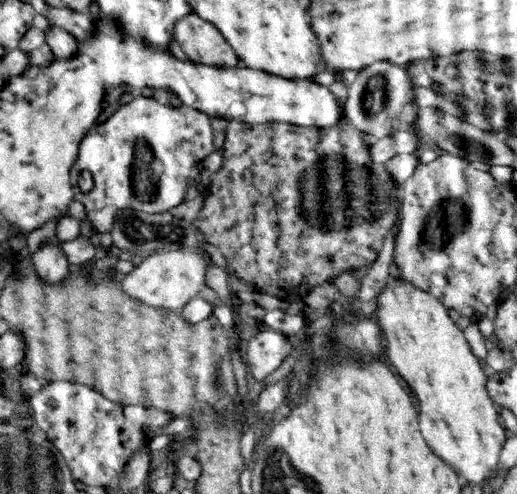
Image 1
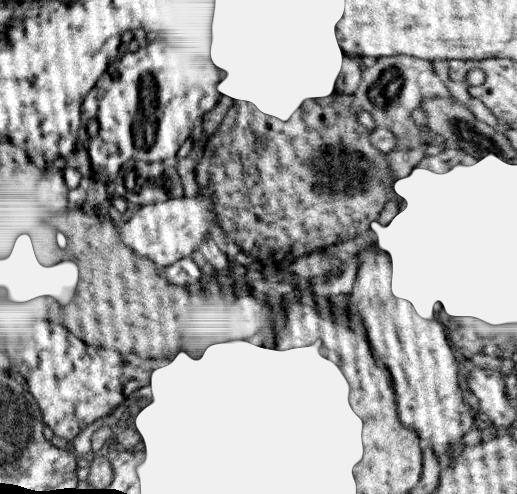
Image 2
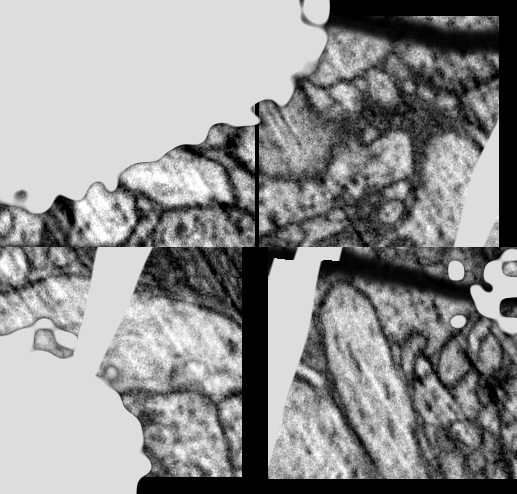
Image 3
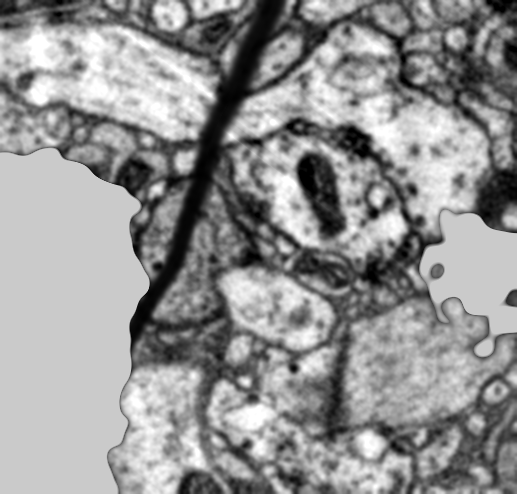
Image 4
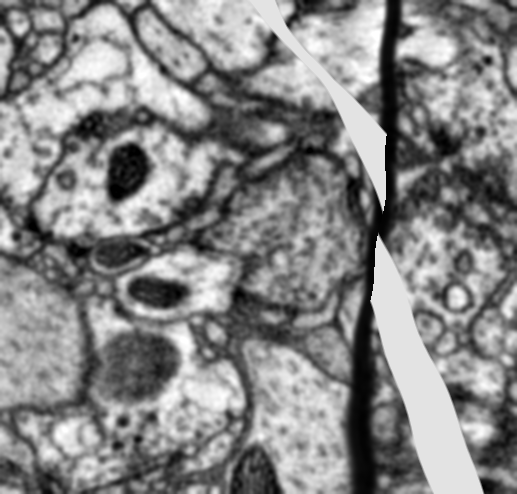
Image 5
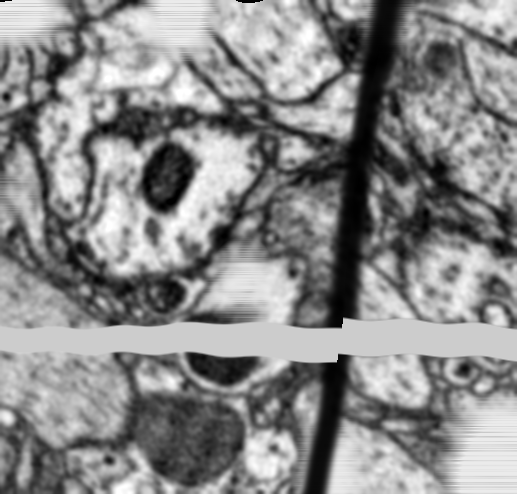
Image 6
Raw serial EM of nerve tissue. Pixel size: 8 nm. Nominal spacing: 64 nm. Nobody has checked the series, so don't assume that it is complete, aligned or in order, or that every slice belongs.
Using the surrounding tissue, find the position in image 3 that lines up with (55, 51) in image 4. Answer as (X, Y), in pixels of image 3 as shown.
(147, 331)

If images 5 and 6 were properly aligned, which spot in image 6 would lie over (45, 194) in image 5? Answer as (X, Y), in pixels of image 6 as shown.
(87, 212)

